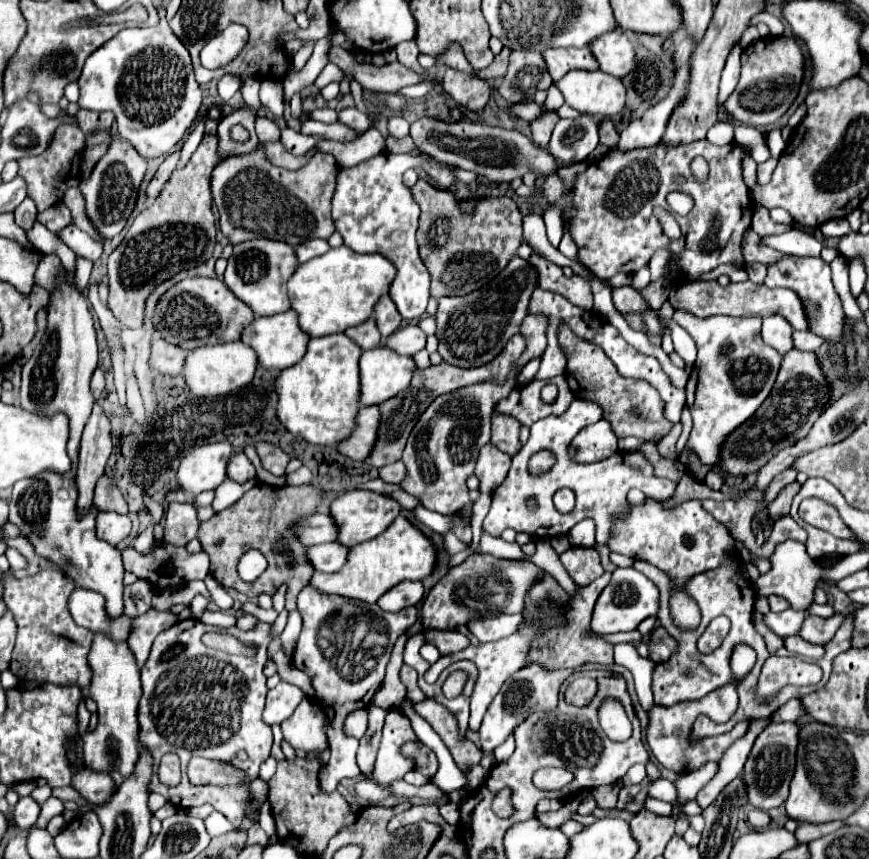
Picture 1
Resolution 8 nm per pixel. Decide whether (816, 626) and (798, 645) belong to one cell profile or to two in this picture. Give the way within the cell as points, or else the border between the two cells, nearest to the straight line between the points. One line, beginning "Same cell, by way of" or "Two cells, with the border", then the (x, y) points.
Two cells, with the border (798, 635), (800, 635), (800, 637), (802, 637), (802, 639), (804, 639), (804, 641), (807, 641), (808, 643), (824, 646)

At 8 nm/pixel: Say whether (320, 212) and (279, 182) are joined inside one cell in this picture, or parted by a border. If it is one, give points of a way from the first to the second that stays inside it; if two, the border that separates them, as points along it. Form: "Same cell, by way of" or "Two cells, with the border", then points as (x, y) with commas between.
Same cell, by way of (308, 201)

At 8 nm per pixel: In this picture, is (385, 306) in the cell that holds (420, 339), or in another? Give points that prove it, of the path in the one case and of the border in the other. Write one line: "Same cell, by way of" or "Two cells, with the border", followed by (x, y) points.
Two cells, with the border (382, 339), (397, 331), (403, 324)

